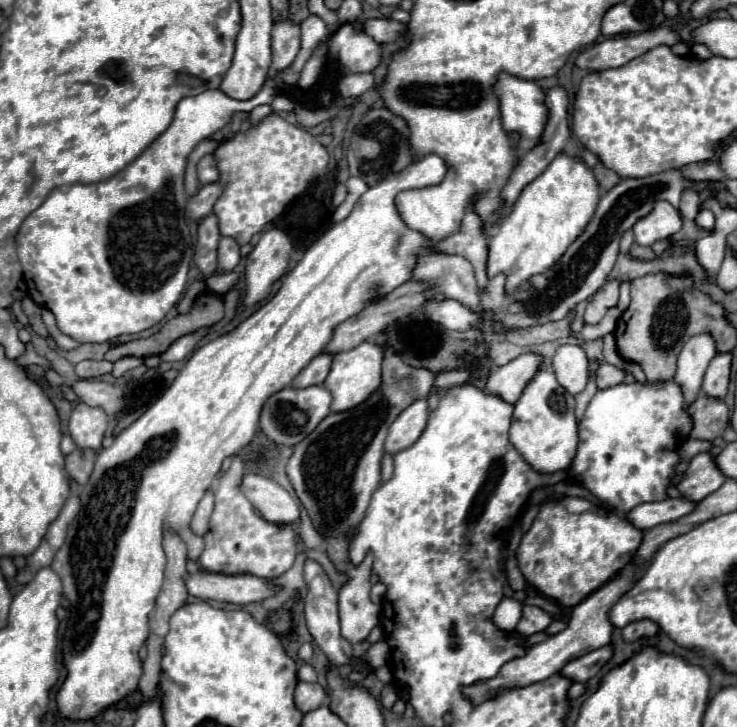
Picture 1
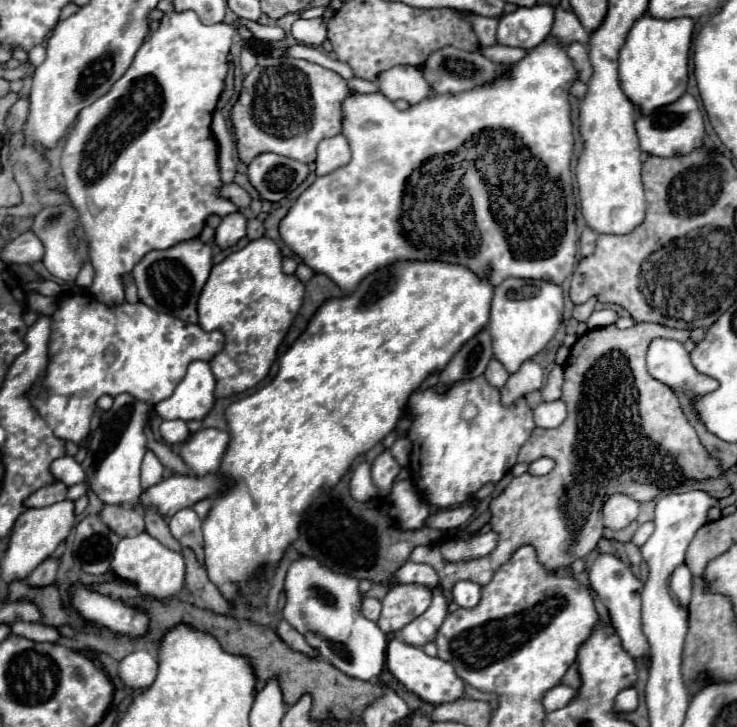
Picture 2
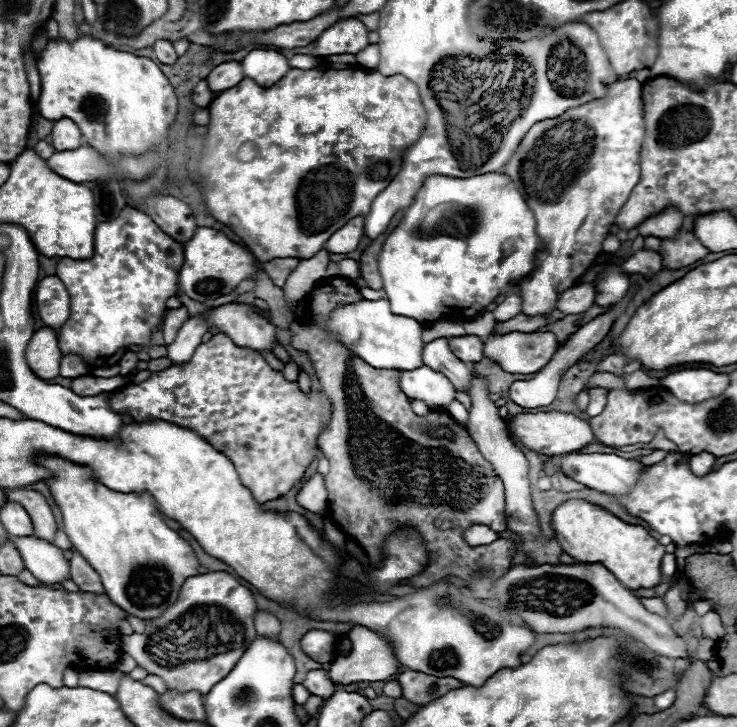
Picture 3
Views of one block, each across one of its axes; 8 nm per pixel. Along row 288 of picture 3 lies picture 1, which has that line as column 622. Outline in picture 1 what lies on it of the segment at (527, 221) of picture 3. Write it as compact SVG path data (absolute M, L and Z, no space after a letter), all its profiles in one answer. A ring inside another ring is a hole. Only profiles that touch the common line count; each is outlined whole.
M634 382L634 384L618 384L606 390L598 390L590 400L584 418L578 426L580 444L572 460L570 472L584 488L588 488L594 496L598 496L606 504L606 508L620 508L628 512L638 504L664 500L668 498L666 488L678 484L678 480L688 468L688 462L684 462L678 454L680 438L676 436L676 432L680 432L682 438L686 438L690 434L690 428L692 428L692 420L682 404L682 390L674 382L666 382L666 384Z

